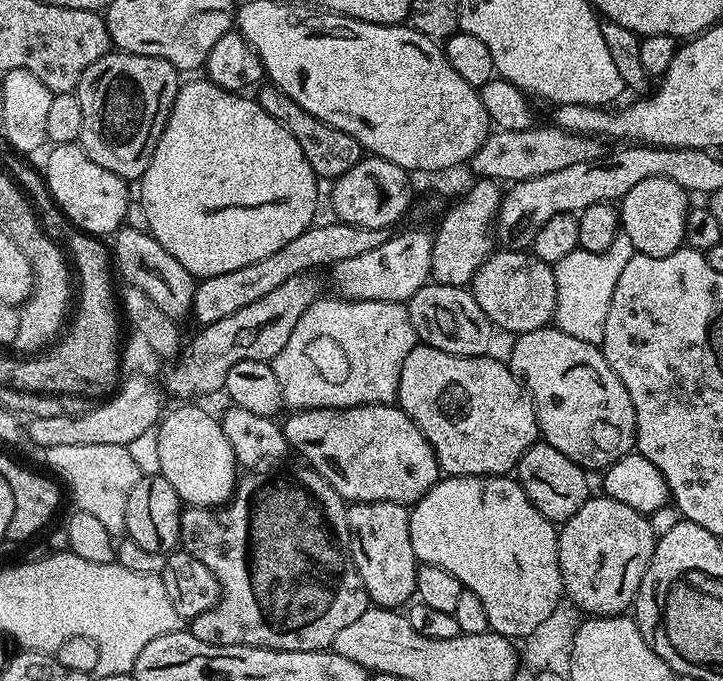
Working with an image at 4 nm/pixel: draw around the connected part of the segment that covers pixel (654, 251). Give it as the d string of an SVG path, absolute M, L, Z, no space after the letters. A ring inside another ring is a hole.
M646 178L646 182L638 182L638 186L619 201L620 227L630 242L634 242L639 255L662 258L682 247L690 207L688 200L689 193L682 186L670 182L670 178Z

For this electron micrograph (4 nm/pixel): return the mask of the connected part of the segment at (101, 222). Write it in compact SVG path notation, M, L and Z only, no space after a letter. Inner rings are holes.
M79 143L58 144L47 149L48 161L42 167L42 176L47 183L57 206L80 228L101 238L111 237L120 231L128 219L129 185L121 176L98 166Z

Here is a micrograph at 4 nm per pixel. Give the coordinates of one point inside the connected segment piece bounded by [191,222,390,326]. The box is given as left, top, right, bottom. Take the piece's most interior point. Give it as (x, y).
(218, 296)

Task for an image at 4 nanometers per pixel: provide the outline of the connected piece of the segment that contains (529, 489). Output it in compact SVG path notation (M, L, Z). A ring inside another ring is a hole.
M543 442L531 444L526 454L522 454L522 458L516 463L514 476L520 481L533 506L553 522L569 520L590 499L589 473L566 458L562 450L554 450L554 446Z

